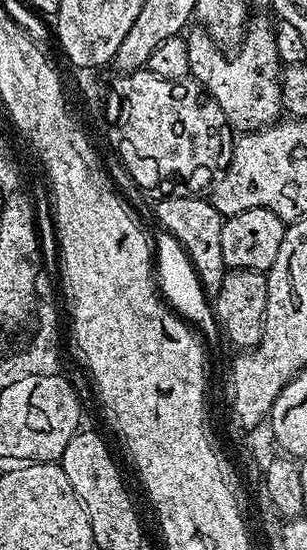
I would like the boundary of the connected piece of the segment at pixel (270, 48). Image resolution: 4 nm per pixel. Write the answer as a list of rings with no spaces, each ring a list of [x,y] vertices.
[[[256,18],[247,25],[235,58],[225,58],[222,55],[225,54],[223,47],[201,28],[195,28],[191,34],[185,35],[190,77],[214,97],[216,104],[220,104],[220,112],[224,112],[230,129],[235,132],[262,130],[266,126],[273,126],[284,114],[282,109],[284,63],[276,50],[274,26],[266,18]]]

